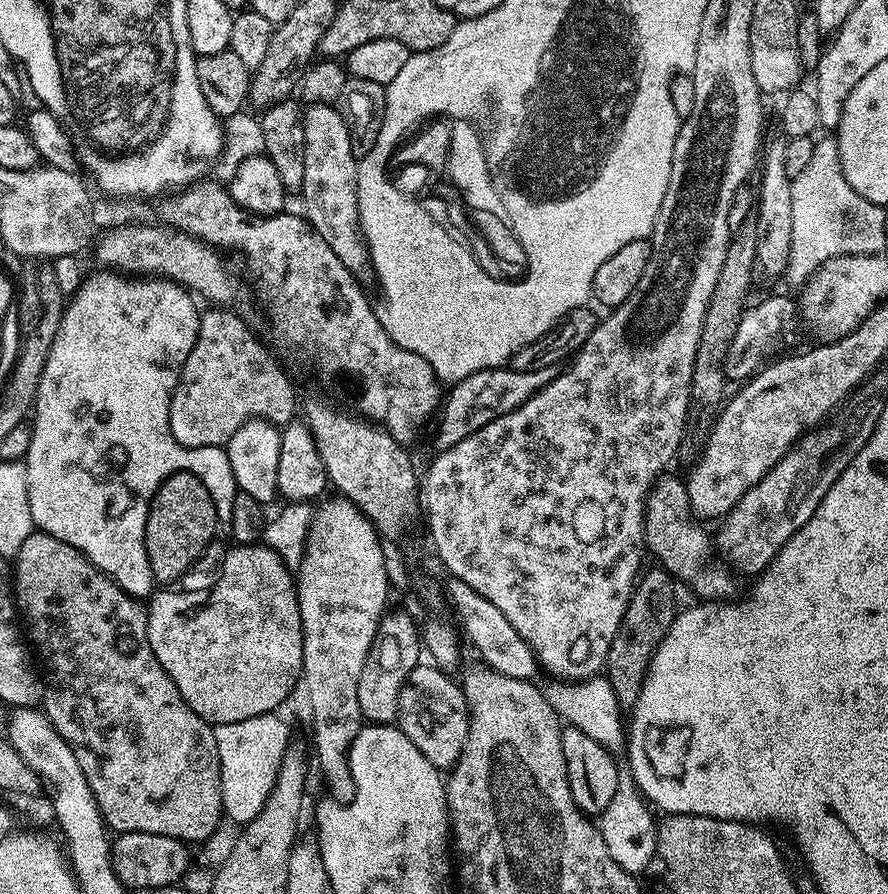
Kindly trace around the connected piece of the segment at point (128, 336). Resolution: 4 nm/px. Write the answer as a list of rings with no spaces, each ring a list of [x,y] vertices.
[[[111,270],[96,272],[94,276],[89,275],[84,281],[84,285],[67,301],[64,317],[58,326],[58,334],[54,338],[54,346],[50,346],[50,358],[46,358],[46,370],[42,374],[38,386],[34,405],[36,421],[31,421],[30,424],[32,437],[26,457],[30,514],[33,525],[39,531],[53,535],[54,538],[61,539],[62,542],[69,543],[75,550],[80,551],[93,566],[100,568],[105,575],[111,576],[117,586],[124,590],[128,596],[148,598],[154,592],[154,579],[144,545],[144,535],[147,528],[148,510],[160,484],[175,475],[178,470],[192,473],[204,484],[205,490],[208,491],[209,498],[216,508],[219,523],[224,526],[228,526],[231,522],[231,510],[234,507],[234,498],[238,489],[234,470],[230,470],[230,462],[226,459],[223,451],[217,450],[214,446],[202,446],[199,450],[190,450],[177,442],[170,430],[170,402],[176,389],[176,383],[180,380],[182,366],[186,362],[186,358],[190,358],[190,350],[194,350],[202,315],[201,309],[196,309],[195,302],[197,303],[197,301],[194,299],[193,293],[177,284],[176,281],[167,278],[133,278],[131,275]]]

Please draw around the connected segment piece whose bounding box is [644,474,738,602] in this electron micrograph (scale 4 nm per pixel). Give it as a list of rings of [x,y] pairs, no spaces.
[[[665,474],[656,481],[654,490],[648,494],[648,503],[644,509],[644,542],[649,553],[657,556],[659,567],[667,570],[681,585],[692,588],[692,592],[701,601],[726,600],[731,601],[737,595],[736,579],[737,573],[730,570],[729,565],[724,562],[715,564],[712,561],[712,552],[714,556],[714,540],[704,528],[697,517],[692,515],[690,498],[688,497],[688,485],[683,479],[680,480],[671,474]]]

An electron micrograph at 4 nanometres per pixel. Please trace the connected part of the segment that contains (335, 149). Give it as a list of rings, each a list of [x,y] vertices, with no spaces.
[[[313,104],[304,108],[306,130],[306,178],[302,189],[304,209],[302,215],[312,228],[338,254],[342,266],[360,278],[370,268],[368,244],[358,218],[358,190],[356,169],[358,157],[354,154],[346,122],[339,107],[330,104]]]

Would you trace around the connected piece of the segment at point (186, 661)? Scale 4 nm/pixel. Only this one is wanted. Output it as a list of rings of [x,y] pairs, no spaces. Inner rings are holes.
[[[263,542],[232,546],[220,564],[220,577],[213,588],[200,588],[197,592],[160,591],[147,605],[148,641],[194,714],[213,726],[242,722],[258,714],[276,712],[279,704],[298,688],[304,674],[304,635],[296,581],[289,565],[273,548]]]

